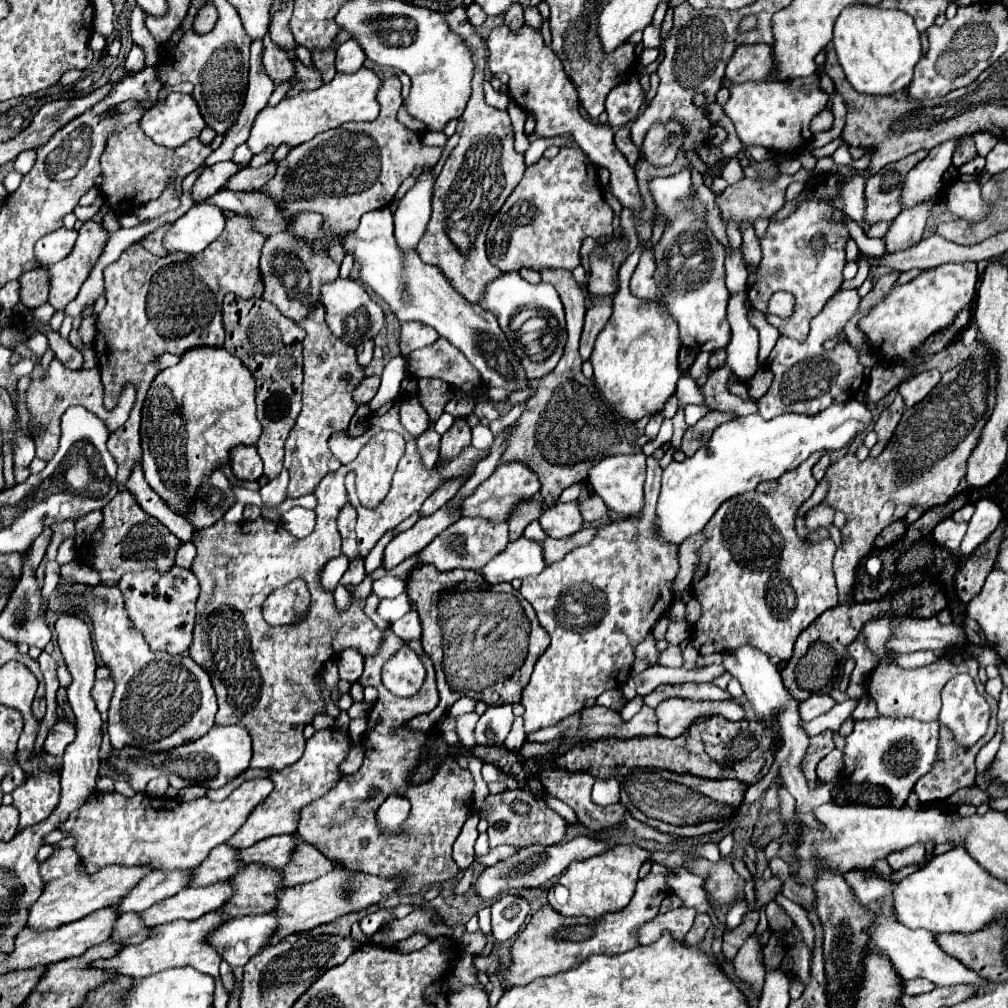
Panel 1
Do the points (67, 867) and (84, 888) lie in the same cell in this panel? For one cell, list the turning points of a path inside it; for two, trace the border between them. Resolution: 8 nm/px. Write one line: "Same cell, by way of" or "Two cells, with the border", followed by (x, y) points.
Same cell, by way of (73, 878)

